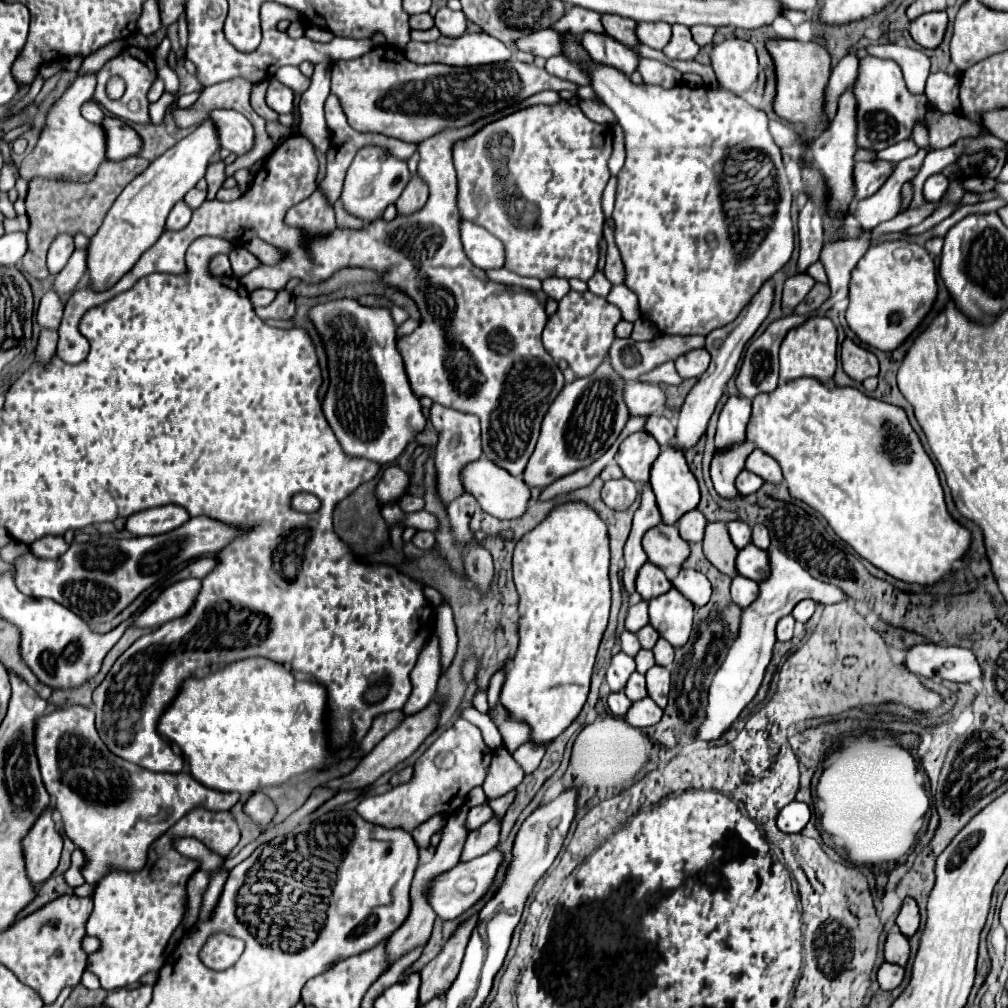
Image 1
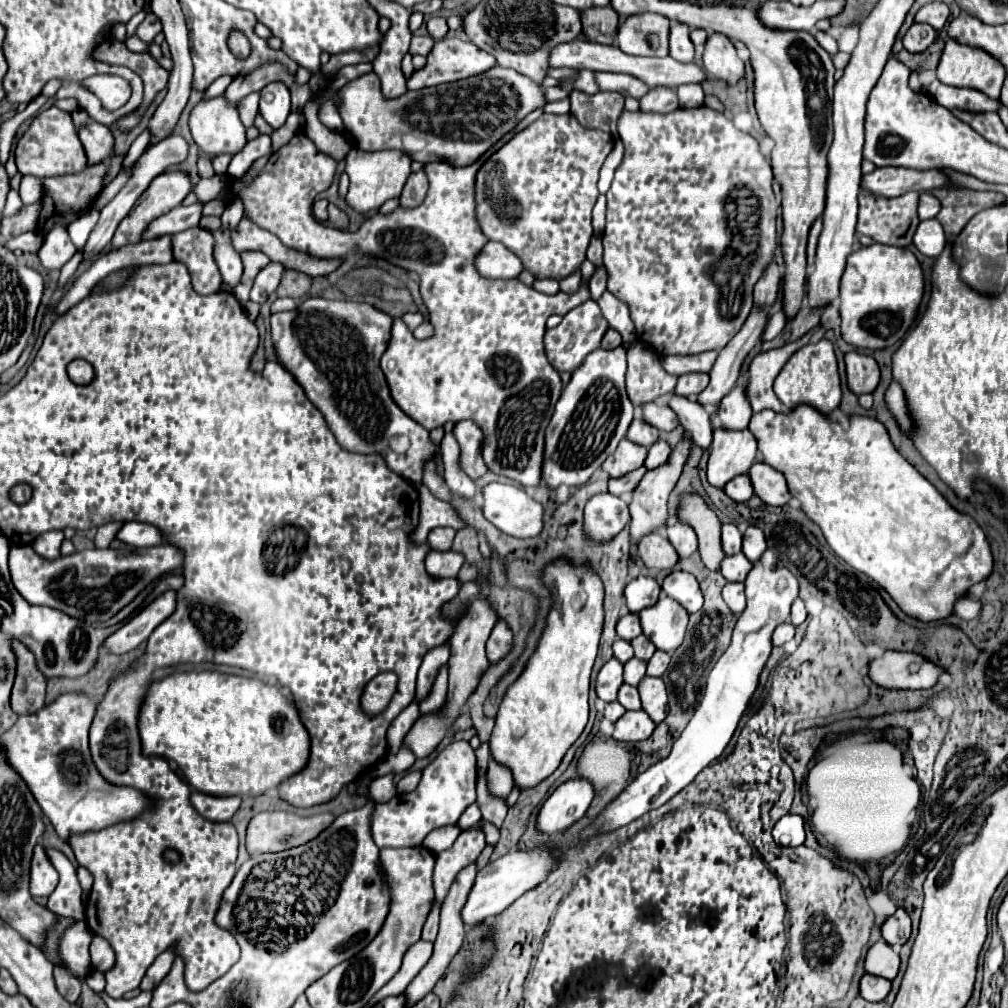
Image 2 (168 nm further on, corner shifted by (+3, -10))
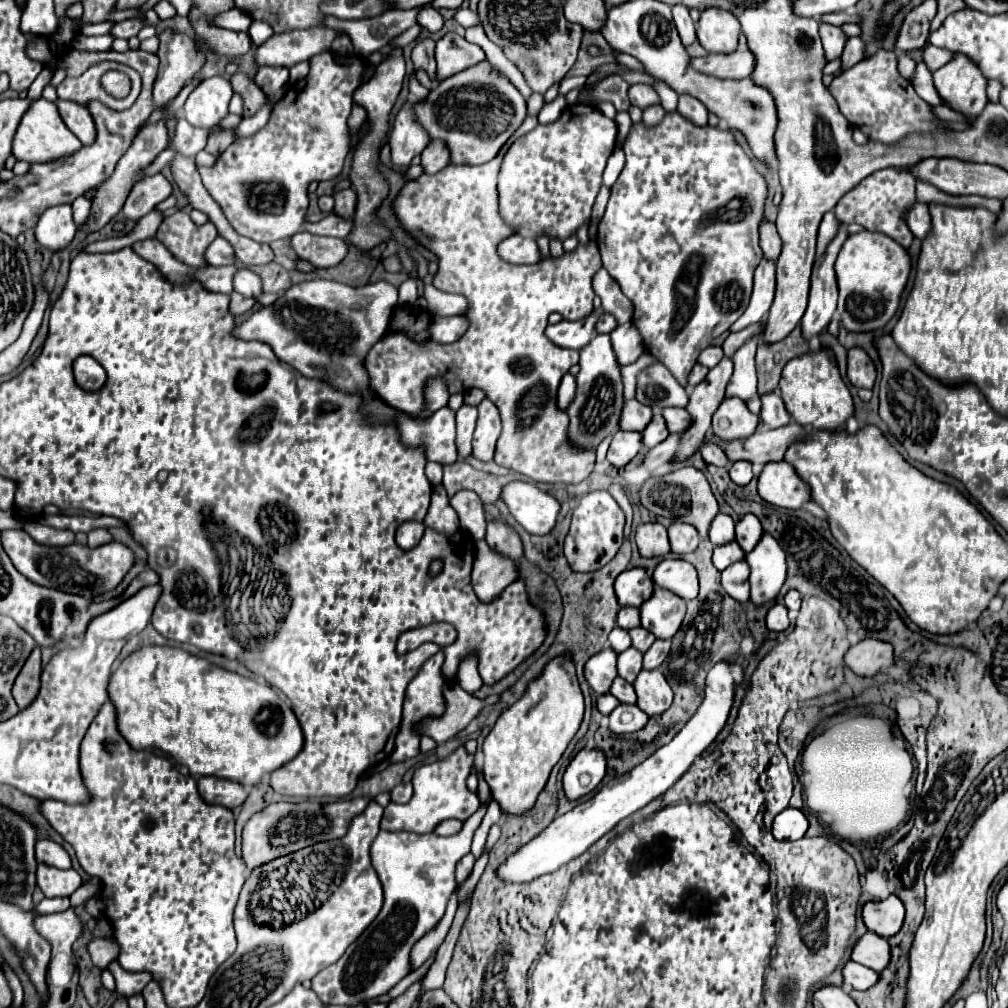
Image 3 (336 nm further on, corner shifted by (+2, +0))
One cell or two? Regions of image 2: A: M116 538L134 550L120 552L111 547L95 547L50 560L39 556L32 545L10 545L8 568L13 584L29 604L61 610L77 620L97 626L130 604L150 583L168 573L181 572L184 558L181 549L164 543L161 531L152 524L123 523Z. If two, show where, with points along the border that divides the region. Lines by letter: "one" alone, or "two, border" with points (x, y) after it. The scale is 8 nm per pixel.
A: two, border (163, 543), (148, 546), (134, 549)

